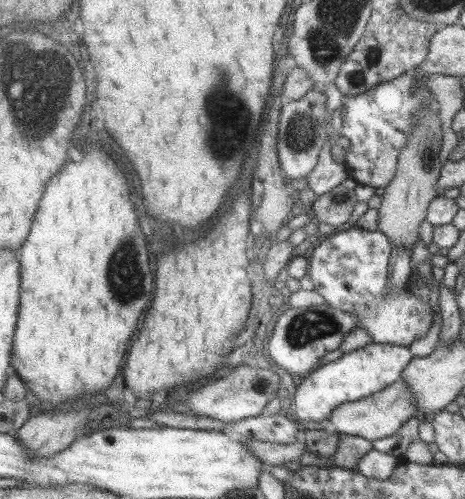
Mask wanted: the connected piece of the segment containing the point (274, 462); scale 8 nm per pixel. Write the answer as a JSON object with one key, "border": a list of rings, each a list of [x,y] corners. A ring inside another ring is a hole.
{"border":[[[246,439],[242,441],[242,444],[246,445],[265,467],[283,466],[286,462],[297,462],[306,448],[302,439],[294,444],[274,444]]]}

